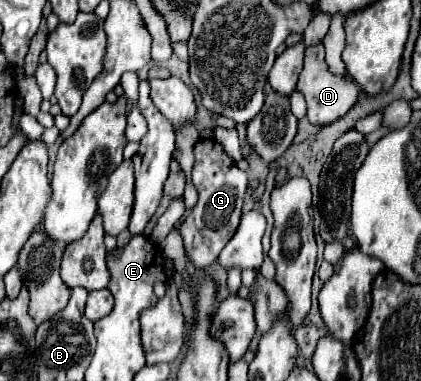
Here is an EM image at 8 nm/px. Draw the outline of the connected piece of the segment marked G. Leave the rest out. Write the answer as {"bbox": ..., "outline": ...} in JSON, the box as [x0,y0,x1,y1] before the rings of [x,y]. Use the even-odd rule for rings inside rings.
{"bbox":[180,138,248,268],"outline":[[[204,138],[198,140],[198,144],[194,146],[192,184],[198,190],[198,202],[182,222],[180,232],[190,262],[196,268],[208,268],[212,262],[218,260],[222,248],[238,230],[242,202],[248,188],[248,176],[234,164],[234,160],[226,154],[220,142],[216,142],[214,138]]]}

